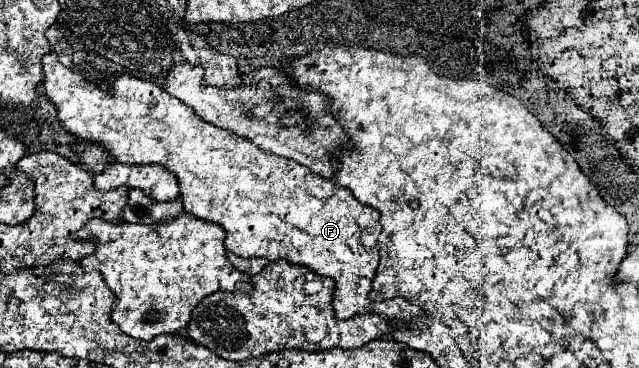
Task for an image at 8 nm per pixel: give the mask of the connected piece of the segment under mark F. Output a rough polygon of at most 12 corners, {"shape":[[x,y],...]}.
{"shape":[[44,58],[62,128],[158,164],[242,258],[334,280],[334,318],[372,306],[378,210],[200,120],[134,76],[104,94]]}

